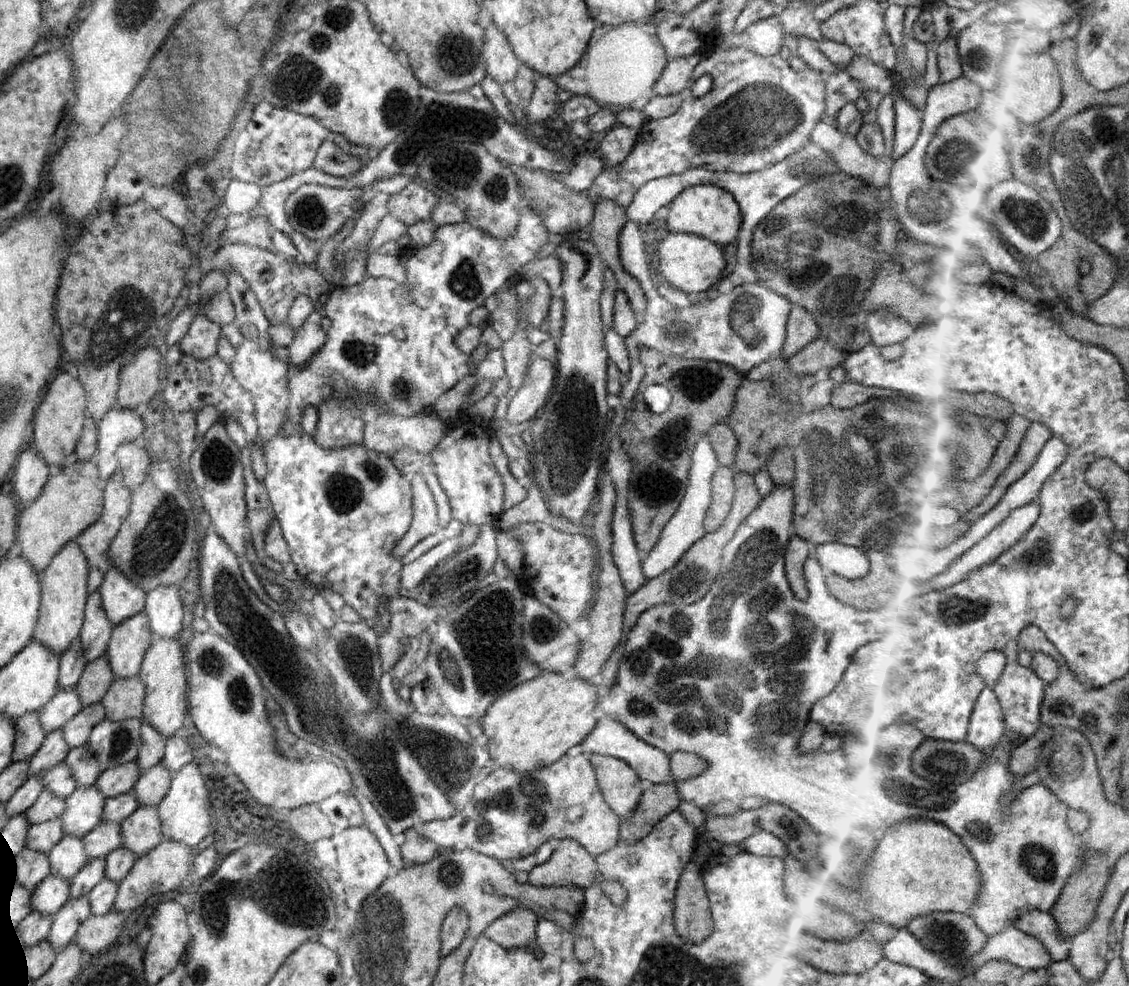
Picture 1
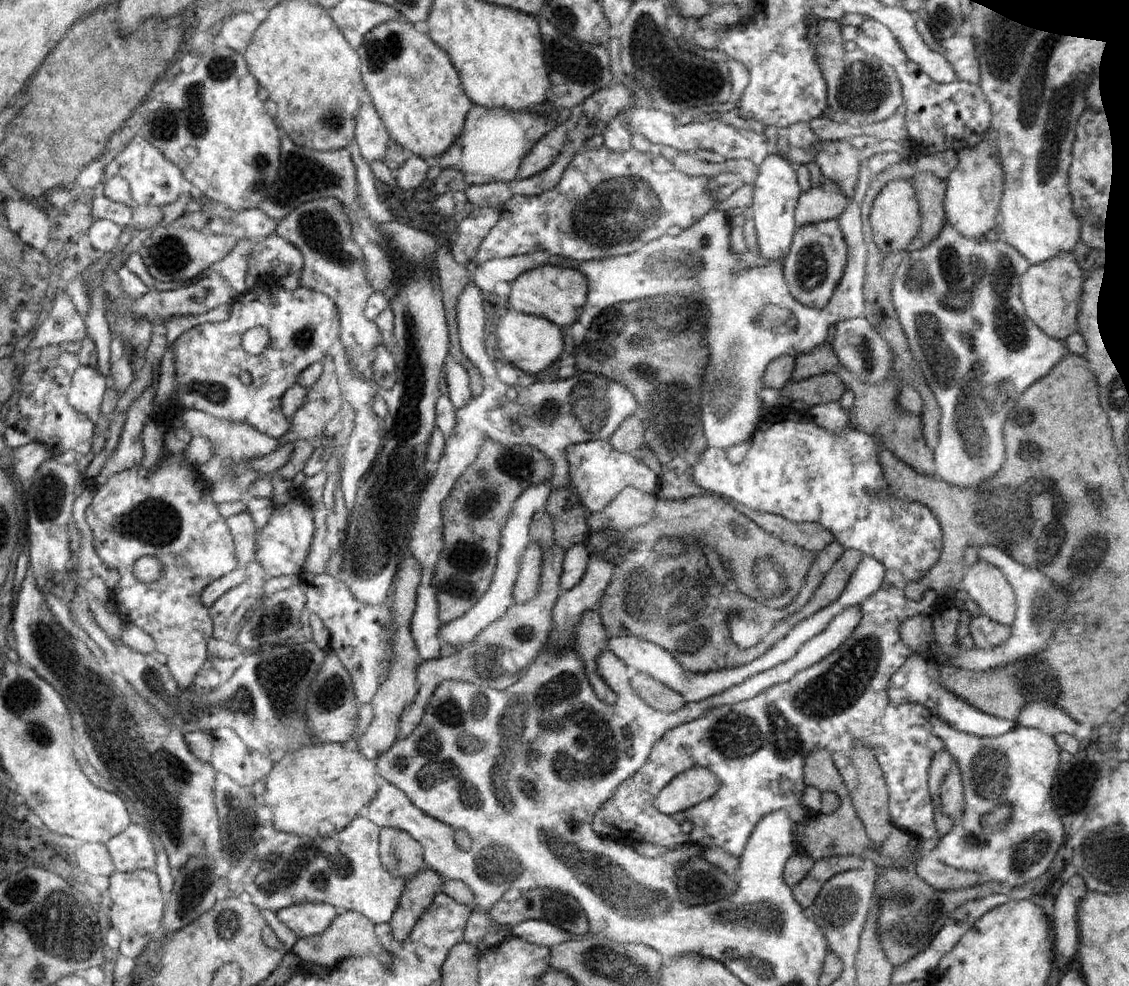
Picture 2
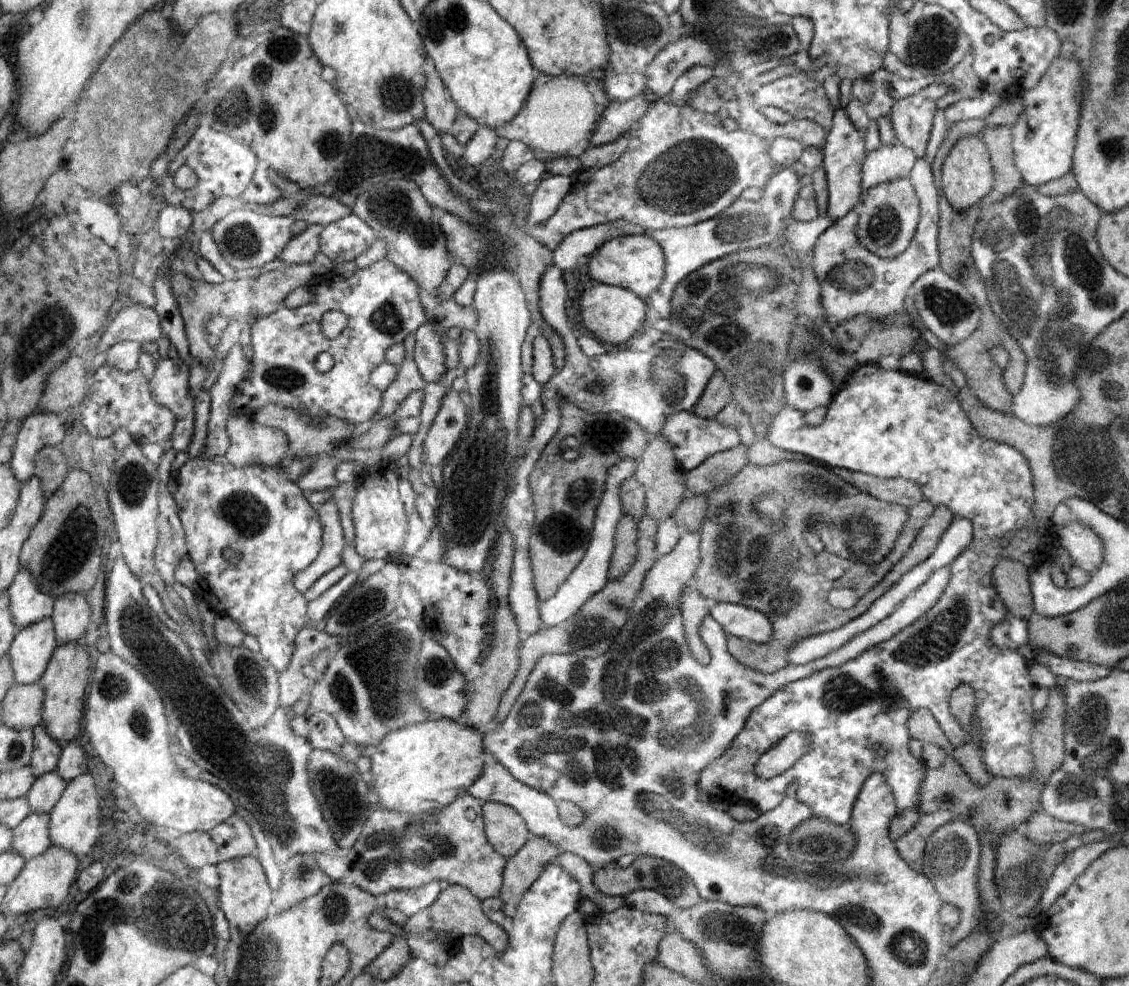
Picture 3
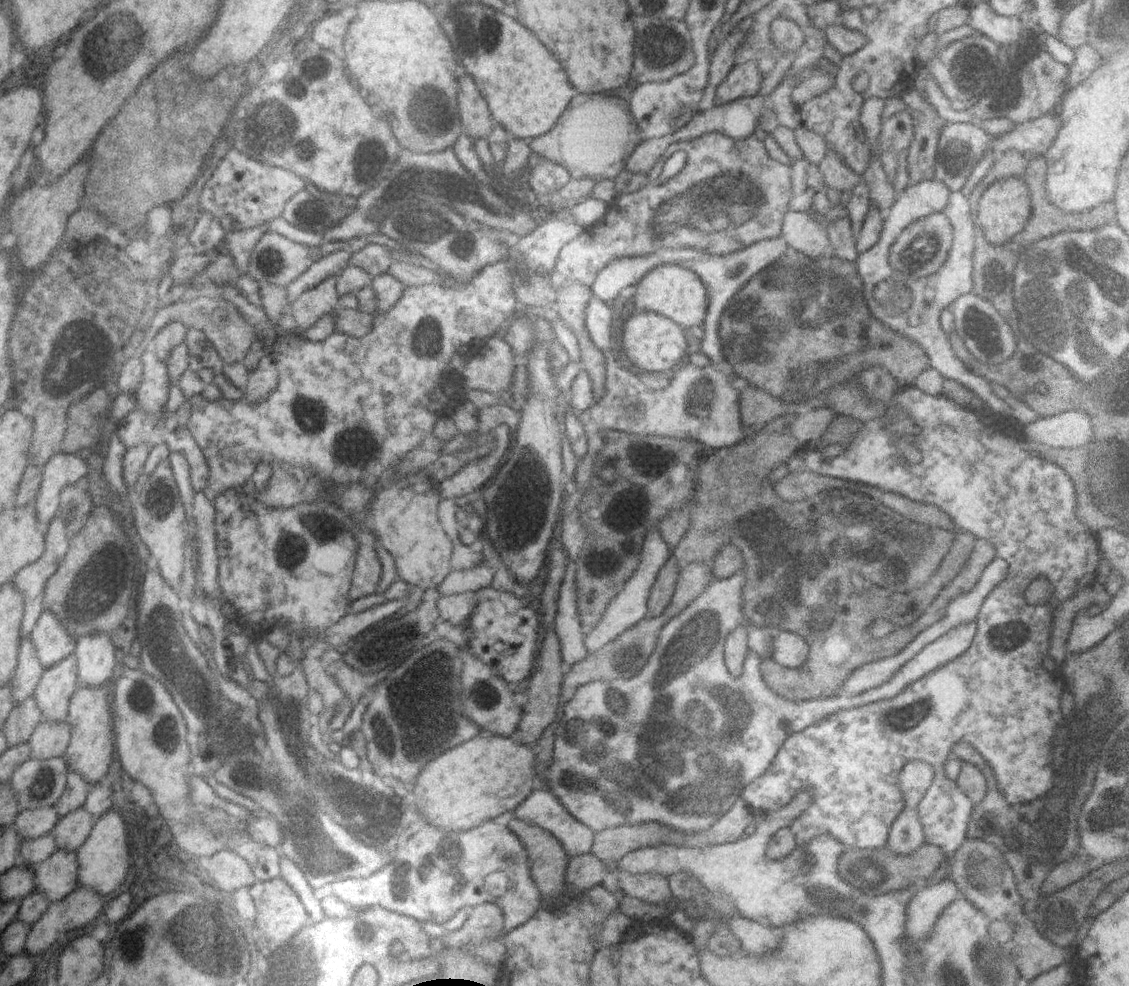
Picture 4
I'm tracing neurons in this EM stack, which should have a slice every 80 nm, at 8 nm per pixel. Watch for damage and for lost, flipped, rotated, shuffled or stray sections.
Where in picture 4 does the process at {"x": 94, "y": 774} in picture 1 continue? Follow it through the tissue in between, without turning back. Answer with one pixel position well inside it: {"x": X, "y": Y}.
{"x": 3, "y": 801}

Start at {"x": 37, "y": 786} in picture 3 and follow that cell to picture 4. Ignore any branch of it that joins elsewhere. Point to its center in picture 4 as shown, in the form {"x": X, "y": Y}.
{"x": 73, "y": 829}

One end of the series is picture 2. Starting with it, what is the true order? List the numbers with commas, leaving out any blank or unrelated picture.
2, 3, 1, 4

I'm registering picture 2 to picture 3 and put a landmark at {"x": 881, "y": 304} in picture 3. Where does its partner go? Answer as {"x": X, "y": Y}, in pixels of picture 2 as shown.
{"x": 801, "y": 350}

